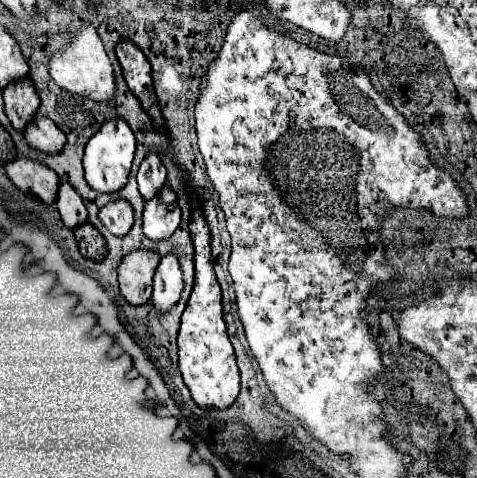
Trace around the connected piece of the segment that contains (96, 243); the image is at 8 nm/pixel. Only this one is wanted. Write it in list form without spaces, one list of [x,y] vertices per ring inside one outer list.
[[[89,222],[85,226],[75,228],[75,240],[79,246],[79,252],[95,262],[101,262],[107,256],[107,244],[99,230],[95,230]]]

